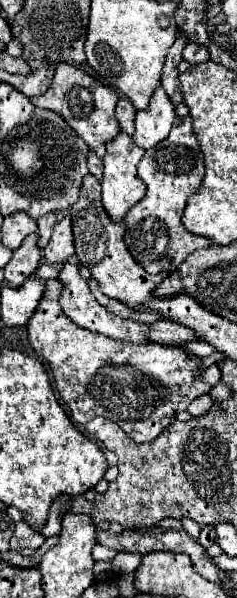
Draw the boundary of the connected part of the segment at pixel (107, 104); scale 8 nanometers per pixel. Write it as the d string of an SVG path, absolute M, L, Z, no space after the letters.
M58 63L58 71L54 75L54 81L50 89L42 95L30 97L30 101L36 107L50 109L54 113L60 113L62 119L86 141L86 145L102 159L106 155L106 141L114 139L120 133L120 125L114 117L114 105L118 101L118 93L106 85L102 85L98 79L90 77L88 73L76 69L70 63Z

